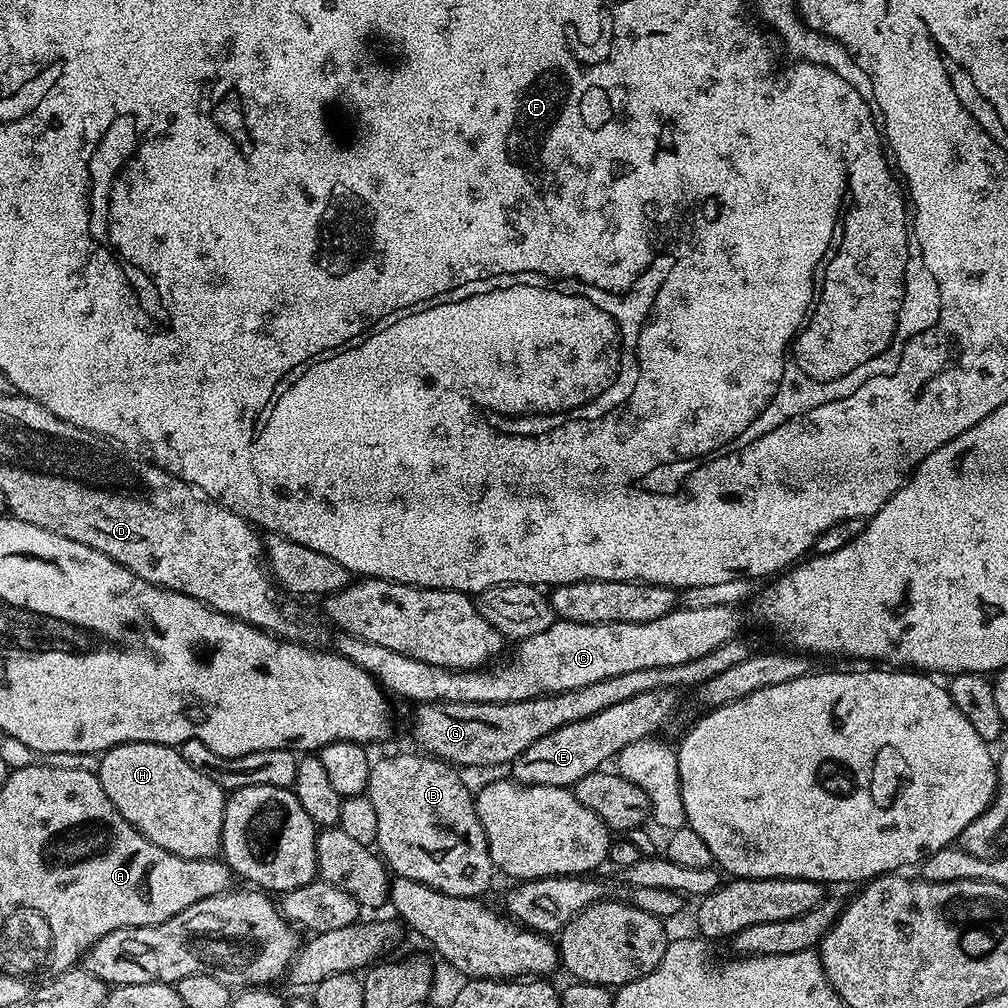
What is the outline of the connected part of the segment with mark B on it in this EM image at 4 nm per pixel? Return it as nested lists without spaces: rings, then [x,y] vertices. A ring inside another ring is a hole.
[[[415,754],[416,756],[384,756],[379,761],[373,763],[370,770],[370,778],[368,779],[368,791],[366,795],[370,798],[370,802],[374,802],[374,810],[378,813],[378,838],[375,847],[378,849],[379,855],[385,864],[396,876],[401,876],[407,880],[414,882],[422,882],[428,888],[438,890],[442,894],[450,894],[451,896],[467,896],[469,898],[483,897],[483,892],[492,884],[492,875],[494,869],[492,867],[492,859],[488,853],[488,843],[486,842],[486,834],[482,830],[482,822],[476,813],[476,801],[474,799],[473,789],[468,789],[464,785],[464,780],[459,776],[461,773],[457,771],[453,765],[437,760],[435,756],[427,754]]]

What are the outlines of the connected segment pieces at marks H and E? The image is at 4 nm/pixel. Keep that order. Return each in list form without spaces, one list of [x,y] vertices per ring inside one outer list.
[[[133,742],[109,748],[100,756],[100,785],[118,814],[154,846],[191,860],[211,860],[221,851],[225,789],[198,774],[186,758],[167,744]]]
[[[659,688],[657,692],[647,692],[646,694],[634,694],[634,698],[626,698],[618,706],[610,706],[598,714],[594,714],[585,720],[579,720],[573,724],[562,726],[534,742],[534,746],[526,746],[522,754],[513,760],[510,765],[511,779],[517,784],[533,784],[534,786],[558,786],[568,788],[578,782],[578,778],[586,778],[586,774],[603,769],[604,764],[611,761],[626,746],[630,746],[639,740],[647,740],[655,737],[656,732],[672,716],[672,711],[676,708],[677,693],[671,688]]]

